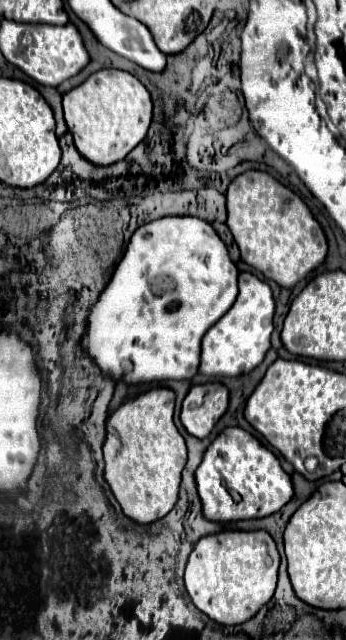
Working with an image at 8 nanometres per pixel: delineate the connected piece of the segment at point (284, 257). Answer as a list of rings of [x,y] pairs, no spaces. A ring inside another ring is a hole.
[[[245,171],[231,181],[227,189],[227,227],[239,245],[241,259],[281,287],[297,285],[327,255],[325,233],[307,205],[263,171]]]

